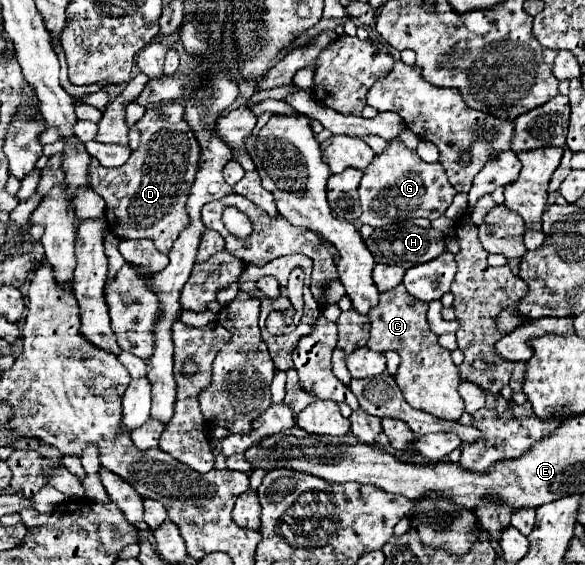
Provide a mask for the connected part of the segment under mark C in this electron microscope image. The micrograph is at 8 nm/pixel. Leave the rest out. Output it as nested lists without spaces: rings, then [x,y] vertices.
[[[397,285],[395,289],[381,293],[379,305],[369,313],[371,329],[369,348],[373,351],[393,349],[401,355],[401,365],[397,369],[397,385],[403,391],[405,401],[421,411],[427,411],[439,419],[459,421],[465,411],[463,399],[457,393],[459,373],[451,361],[451,351],[443,349],[437,343],[437,335],[431,333],[427,325],[427,303],[415,299],[407,293],[405,285]]]

